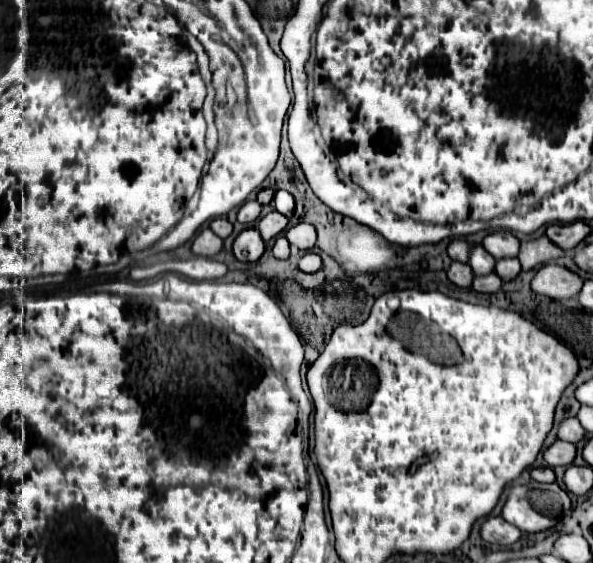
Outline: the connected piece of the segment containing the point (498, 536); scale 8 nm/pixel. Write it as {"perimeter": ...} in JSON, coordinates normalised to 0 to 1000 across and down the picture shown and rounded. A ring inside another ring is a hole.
{"perimeter":[[[821,918],[821,925],[811,933],[811,954],[821,964],[855,972],[879,954],[879,943],[855,929],[848,918]]]}

